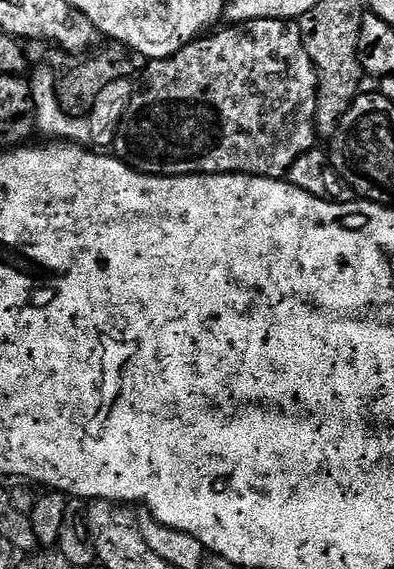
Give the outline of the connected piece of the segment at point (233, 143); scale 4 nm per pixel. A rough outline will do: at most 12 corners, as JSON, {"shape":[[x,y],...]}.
{"shape":[[292,20],[150,60],[112,151],[279,180],[318,143]]}

